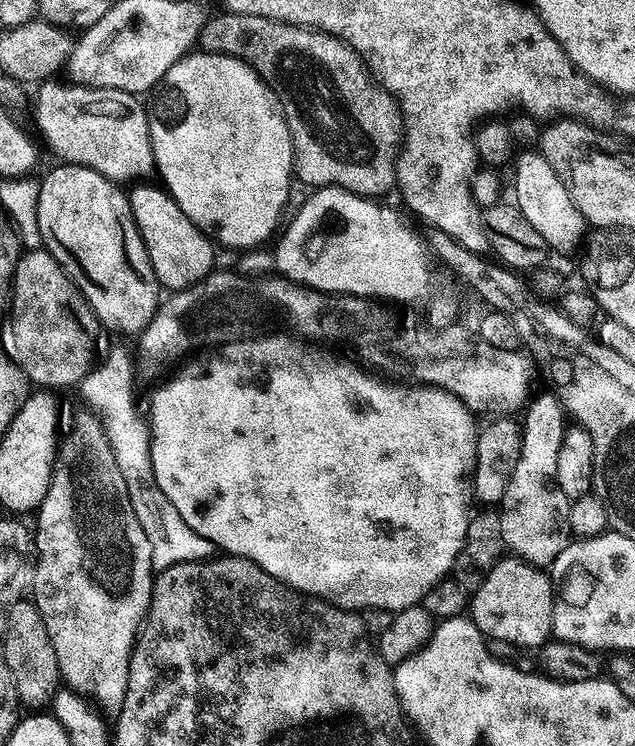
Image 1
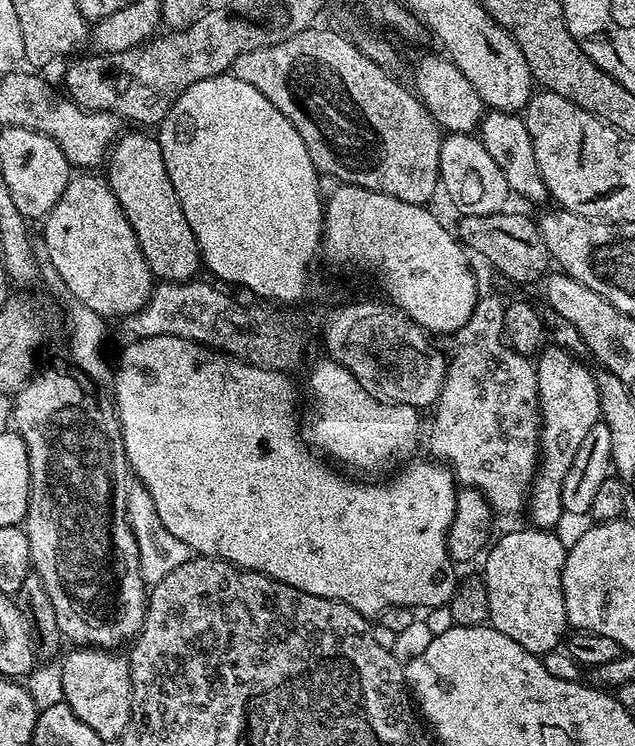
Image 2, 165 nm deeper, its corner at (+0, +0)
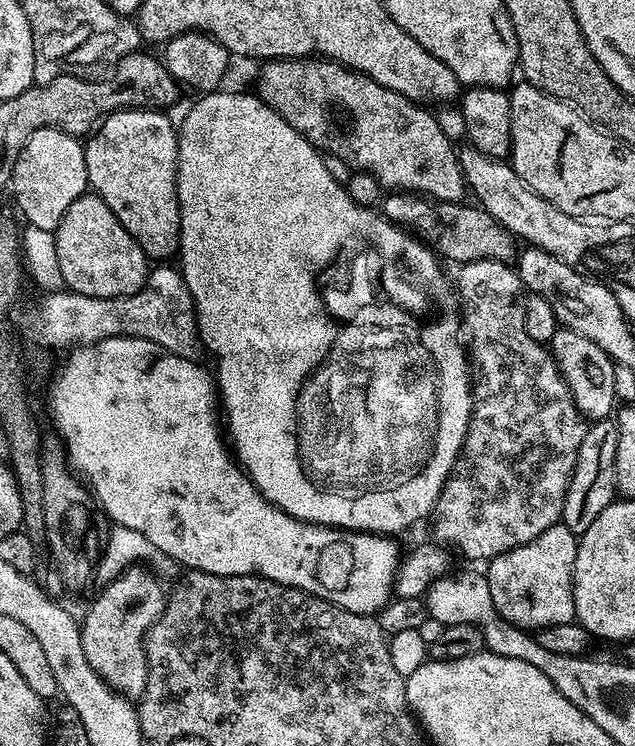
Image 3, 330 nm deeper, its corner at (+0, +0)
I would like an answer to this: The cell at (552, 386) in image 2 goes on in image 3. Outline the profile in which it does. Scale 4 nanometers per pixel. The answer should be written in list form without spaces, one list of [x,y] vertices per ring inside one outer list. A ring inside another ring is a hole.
[[[560,326],[557,327],[554,338],[550,342],[550,351],[556,360],[557,370],[562,374],[562,378],[574,398],[574,406],[578,406],[585,421],[595,422],[609,419],[618,404],[616,401],[618,368],[602,350],[602,346],[594,346],[594,342],[590,342],[590,338]]]

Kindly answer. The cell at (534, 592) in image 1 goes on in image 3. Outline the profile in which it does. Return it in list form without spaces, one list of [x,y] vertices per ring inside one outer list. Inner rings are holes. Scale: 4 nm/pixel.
[[[561,522],[538,534],[538,538],[487,561],[490,598],[501,618],[525,630],[573,622],[576,611],[572,575],[577,543],[577,533]]]

